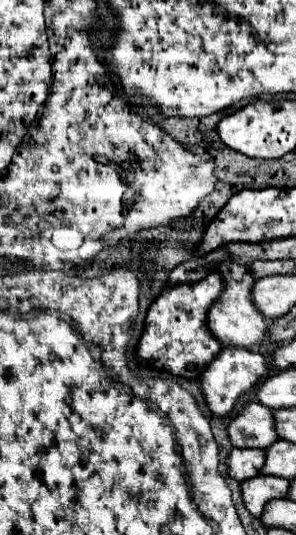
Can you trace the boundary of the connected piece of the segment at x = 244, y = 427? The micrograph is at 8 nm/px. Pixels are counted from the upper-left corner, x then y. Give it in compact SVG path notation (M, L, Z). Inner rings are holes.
M247 403L239 417L233 417L227 425L227 435L233 447L269 447L277 441L271 409L259 403Z

